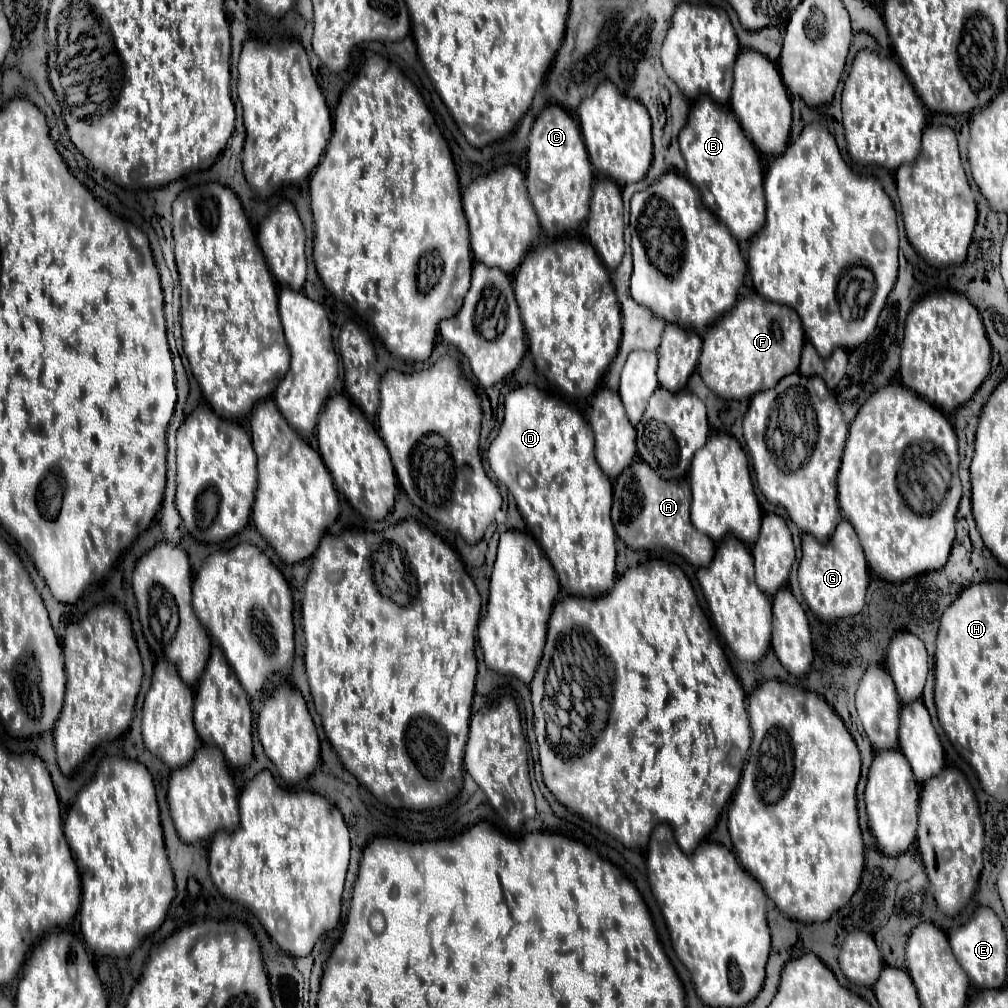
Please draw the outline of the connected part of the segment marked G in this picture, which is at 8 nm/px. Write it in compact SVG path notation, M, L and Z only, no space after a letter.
M841 519L827 543L819 543L813 535L805 533L801 549L803 557L799 563L799 587L809 609L823 621L857 615L865 607L869 567L851 523L847 519Z

